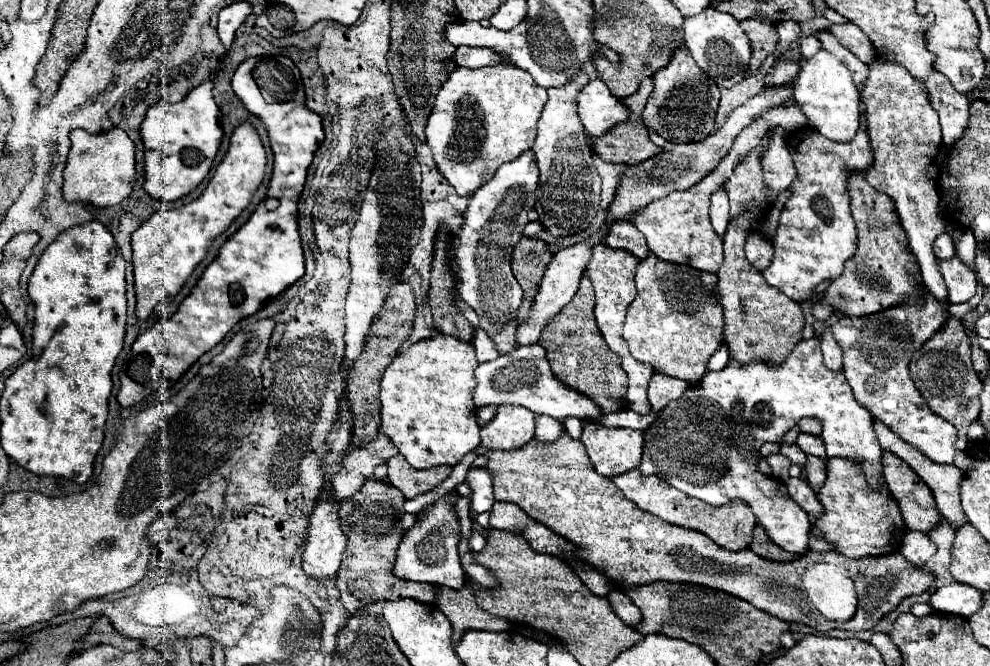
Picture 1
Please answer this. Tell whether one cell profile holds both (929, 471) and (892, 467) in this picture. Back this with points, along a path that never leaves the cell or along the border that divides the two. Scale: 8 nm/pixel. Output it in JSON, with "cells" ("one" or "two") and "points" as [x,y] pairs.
{"cells":"two","points":[[883,450],[889,450],[889,452],[896,454],[896,457],[907,462],[923,479],[923,482],[931,489],[942,517]]}

